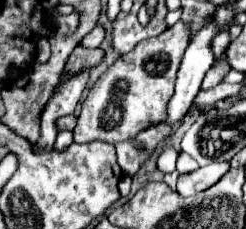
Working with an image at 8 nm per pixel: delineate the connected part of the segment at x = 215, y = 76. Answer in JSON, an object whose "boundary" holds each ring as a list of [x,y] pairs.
{"boundary":[[[221,56],[221,62],[219,62],[217,66],[213,66],[213,68],[205,74],[201,88],[211,88],[211,86],[217,86],[217,84],[223,80],[223,76],[225,76],[227,72],[229,72],[229,66],[227,66],[225,58]]]}

